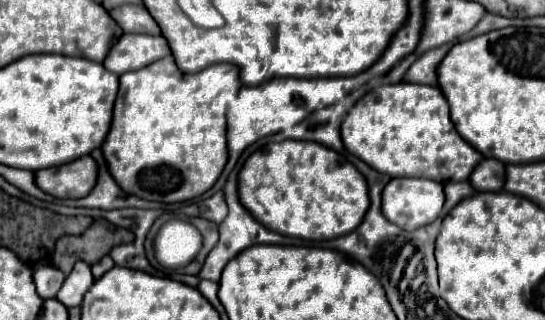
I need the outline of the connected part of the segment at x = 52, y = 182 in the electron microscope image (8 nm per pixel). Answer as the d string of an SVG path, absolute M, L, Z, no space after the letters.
M91 155L71 161L67 165L41 169L35 173L37 185L59 199L87 197L97 183L97 163Z

